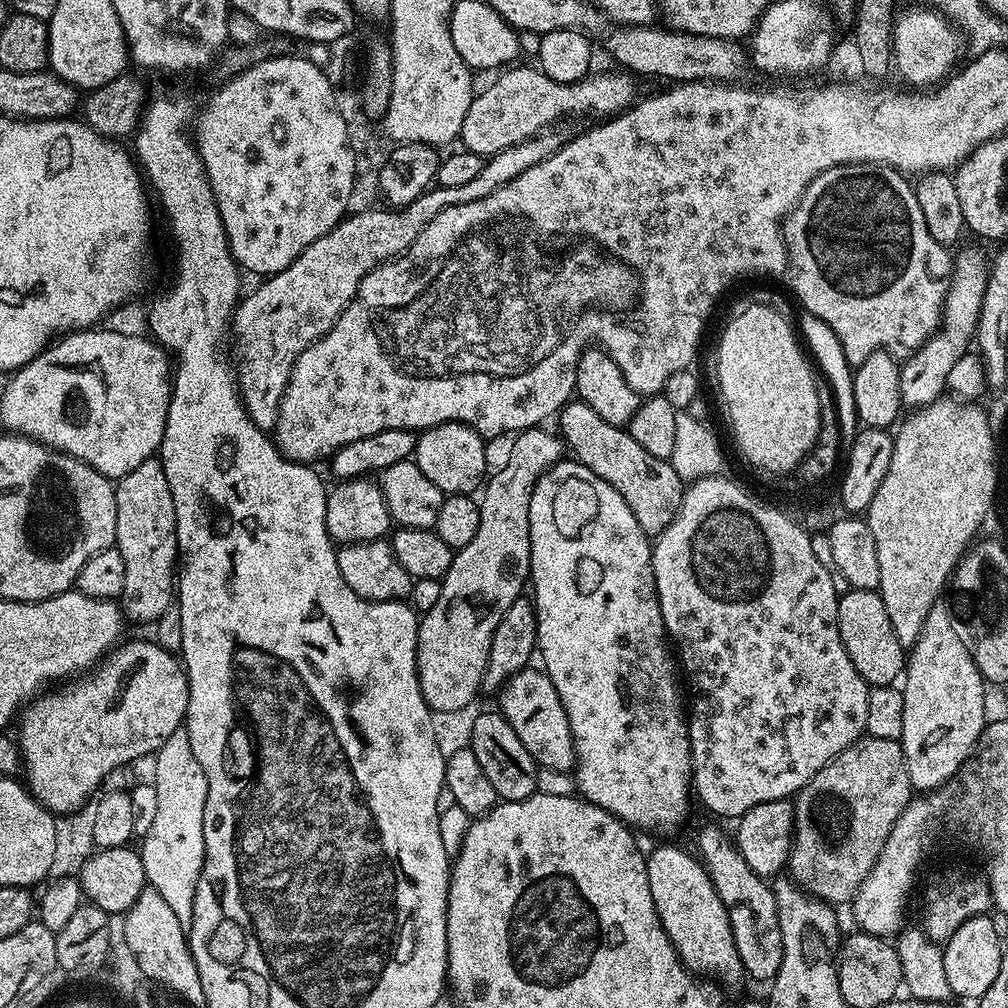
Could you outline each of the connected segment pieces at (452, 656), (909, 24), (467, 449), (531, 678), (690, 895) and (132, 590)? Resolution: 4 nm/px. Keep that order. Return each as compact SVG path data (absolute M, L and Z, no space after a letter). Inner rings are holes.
M547 427L525 428L515 433L508 461L487 477L483 485L484 497L479 497L480 521L478 534L471 542L466 542L453 555L450 570L446 570L440 581L438 602L433 609L423 613L418 620L416 639L416 673L422 686L422 698L432 711L462 710L477 699L476 691L481 691L484 671L488 669L490 658L490 638L502 622L506 610L514 601L521 599L523 590L530 580L530 498L534 486L540 481L543 472L553 464L559 464L566 452L566 445L555 431L547 432Z
M917 6L909 12L902 12L895 17L892 26L891 59L894 61L895 71L900 71L901 78L906 83L913 84L916 87L913 89L916 90L928 90L947 81L950 73L957 67L956 59L960 56L960 50L962 54L960 32L947 17L930 8Z
M449 422L433 428L423 429L416 438L414 459L416 465L445 494L472 494L481 487L485 479L484 467L488 456L484 453L485 437L479 436L468 424Z
M529 666L508 679L499 693L498 711L508 725L518 734L518 739L526 750L530 750L530 758L544 771L571 773L576 766L576 747L570 734L570 722L566 718L566 710L558 698L558 690L554 690L554 682L543 671Z
M664 844L647 853L650 898L654 898L658 918L685 968L697 977L711 978L721 985L736 984L745 979L746 973L734 946L730 918L703 864L688 852Z
M159 459L142 462L130 470L115 485L116 543L126 565L126 586L120 600L122 611L129 621L141 620L151 625L160 619L167 608L173 607L178 592L178 549L176 546L176 515L174 494L166 482Z

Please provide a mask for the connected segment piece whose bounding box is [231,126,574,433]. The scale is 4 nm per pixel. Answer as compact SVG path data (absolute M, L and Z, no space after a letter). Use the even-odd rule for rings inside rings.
M553 126L539 135L518 142L517 145L498 150L497 153L485 159L482 170L478 170L478 178L464 183L463 186L446 186L445 188L433 186L418 198L414 198L414 202L410 202L399 210L356 213L353 211L345 215L344 219L335 224L322 238L310 242L310 246L306 246L306 250L302 250L302 254L298 254L298 258L290 262L290 266L286 266L286 270L257 283L260 285L249 296L247 293L237 304L231 330L231 335L234 337L234 367L240 386L240 397L244 399L244 408L248 411L249 418L263 432L271 433L278 422L280 403L298 358L315 340L320 340L336 325L338 318L346 310L346 306L356 297L356 291L364 276L373 272L378 265L394 260L406 252L418 238L418 234L422 234L424 227L438 214L442 214L442 210L455 204L465 204L471 200L486 198L494 194L494 190L498 190L506 182L518 178L518 174L526 174L530 166L538 166L538 162L554 155L574 135L573 129L560 127L564 126Z

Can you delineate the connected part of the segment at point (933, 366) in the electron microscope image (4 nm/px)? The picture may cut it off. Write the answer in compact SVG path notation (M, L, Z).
M961 247L960 253L955 253L952 265L952 275L948 281L948 293L944 299L944 315L942 326L936 333L928 337L921 348L915 349L908 361L900 364L900 402L905 409L915 410L932 404L945 395L950 369L954 362L969 351L976 334L978 310L982 306L982 294L986 290L989 265L986 256L976 248Z

